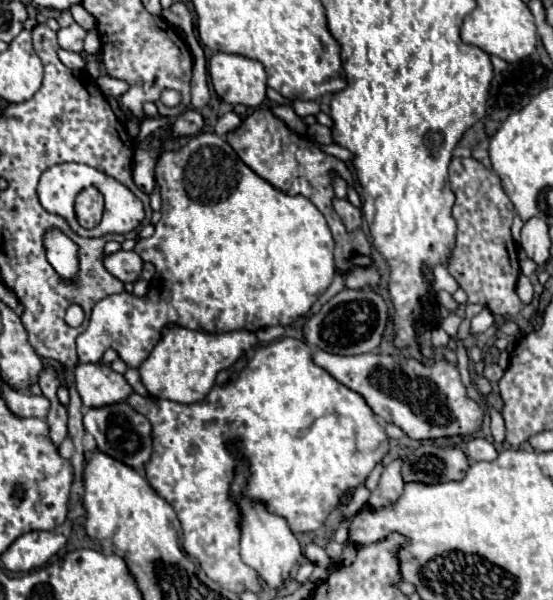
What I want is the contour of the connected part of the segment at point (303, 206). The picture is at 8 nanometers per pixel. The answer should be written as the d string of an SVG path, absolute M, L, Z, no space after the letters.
M200 133L192 139L188 139L188 143L184 147L180 147L178 151L166 151L162 153L162 157L158 159L156 165L156 179L160 185L160 193L162 193L162 217L160 221L154 225L154 235L148 239L140 239L134 247L134 251L144 259L154 263L156 267L156 279L152 279L150 283L150 293L148 297L136 297L132 293L118 293L118 295L110 295L104 297L102 301L98 301L94 305L92 317L90 317L90 325L84 333L78 335L76 339L76 347L78 347L78 359L80 363L98 363L104 355L104 351L108 347L116 349L120 359L126 361L128 367L140 367L142 361L150 355L150 351L154 349L154 345L160 341L160 331L166 323L178 323L180 327L186 329L194 329L194 331L208 331L208 333L228 333L228 331L258 331L262 327L270 327L270 325L290 325L296 317L304 315L312 303L328 289L328 285L332 283L332 277L336 273L334 269L334 239L330 233L330 227L324 219L324 215L318 211L318 207L302 197L302 195L288 195L276 187L272 187L268 181L264 181L262 177L258 177L236 153L234 149L216 133Z

